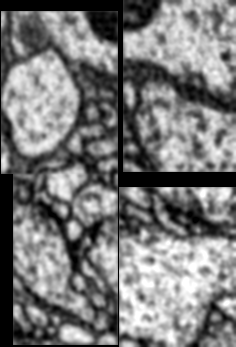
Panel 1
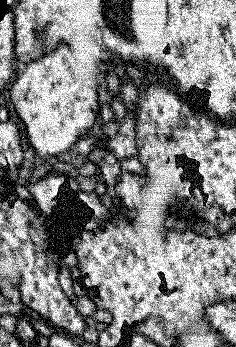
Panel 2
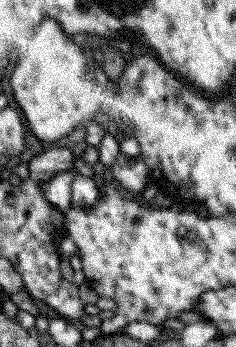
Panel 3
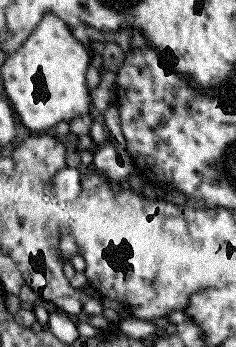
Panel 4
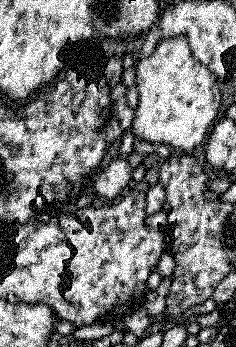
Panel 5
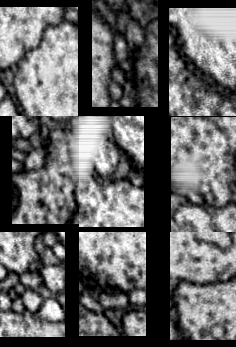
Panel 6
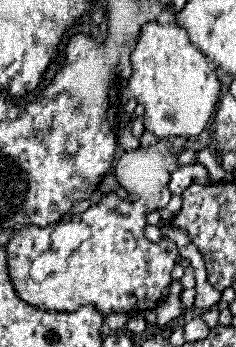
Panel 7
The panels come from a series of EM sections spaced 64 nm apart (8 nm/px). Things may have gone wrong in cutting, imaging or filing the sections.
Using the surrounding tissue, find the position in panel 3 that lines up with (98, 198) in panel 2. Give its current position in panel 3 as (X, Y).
(97, 186)

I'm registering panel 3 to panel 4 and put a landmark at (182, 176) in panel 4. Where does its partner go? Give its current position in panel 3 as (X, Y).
(195, 182)

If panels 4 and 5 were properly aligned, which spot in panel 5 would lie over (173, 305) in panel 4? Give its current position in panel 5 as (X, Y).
(59, 318)

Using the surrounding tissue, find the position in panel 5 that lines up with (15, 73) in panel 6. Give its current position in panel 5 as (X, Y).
(216, 88)

